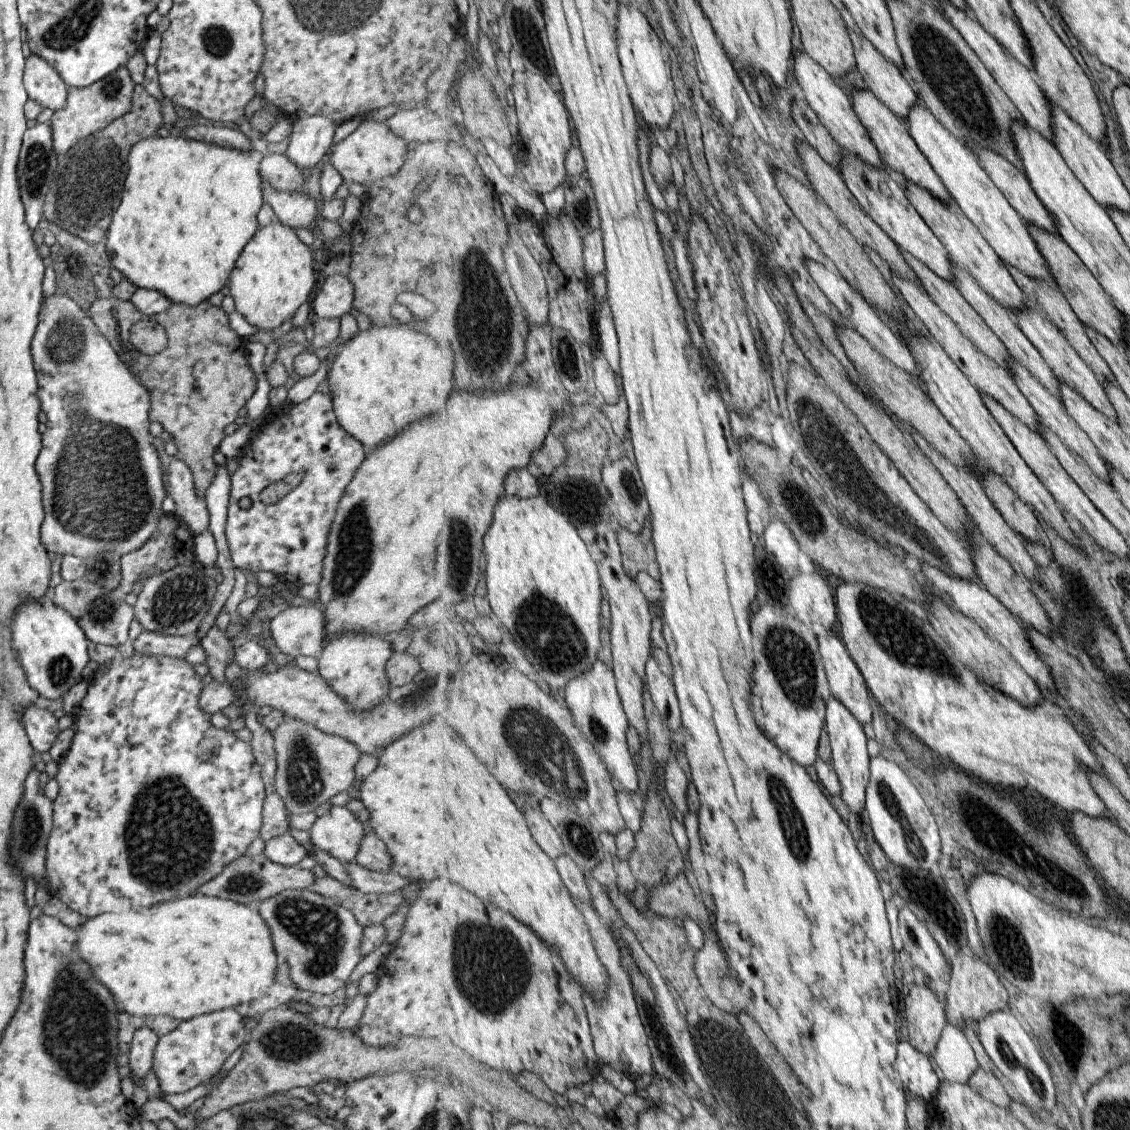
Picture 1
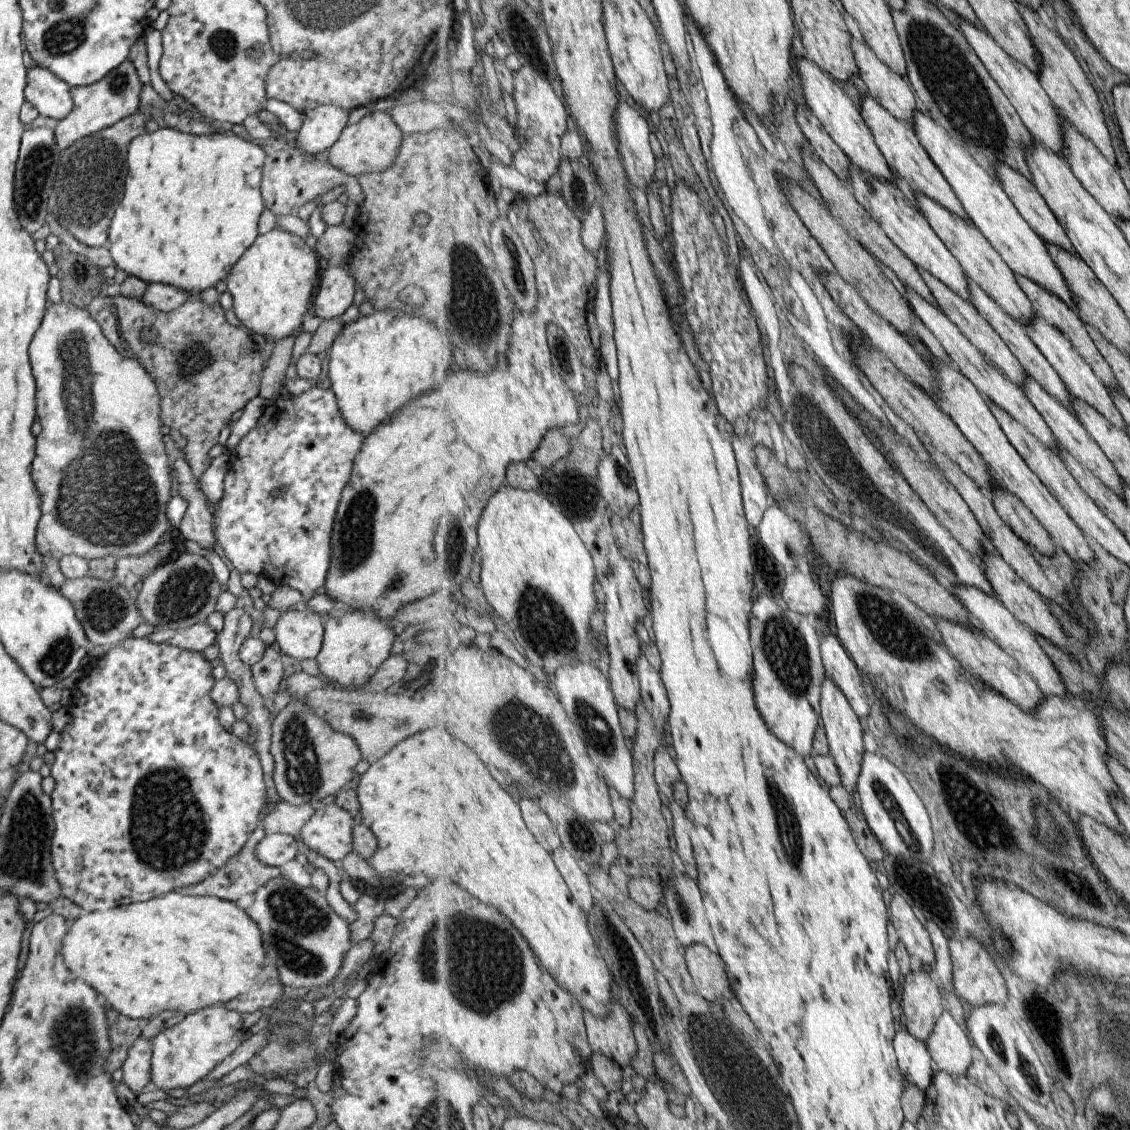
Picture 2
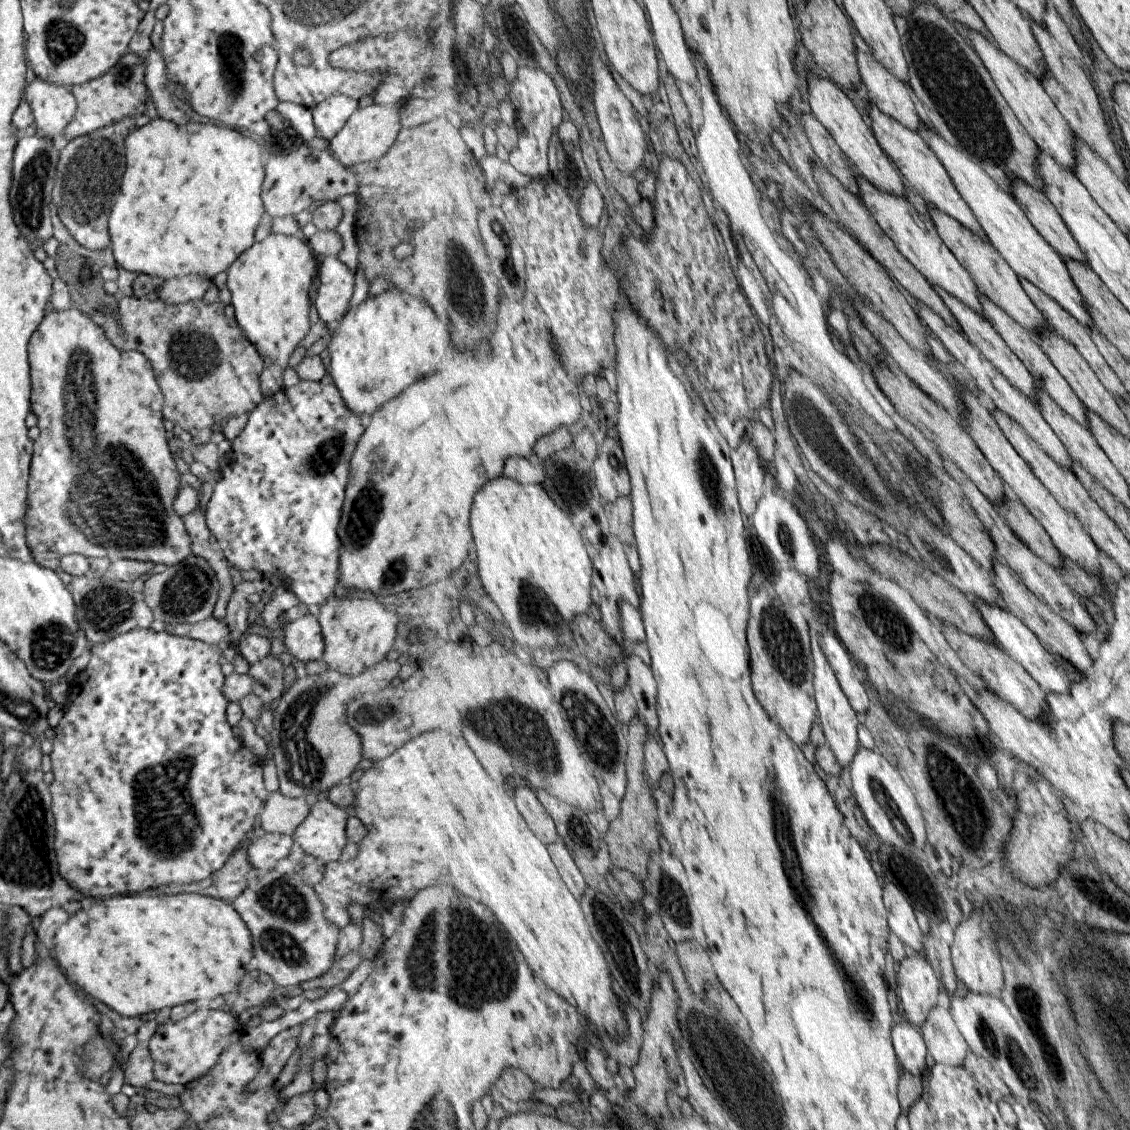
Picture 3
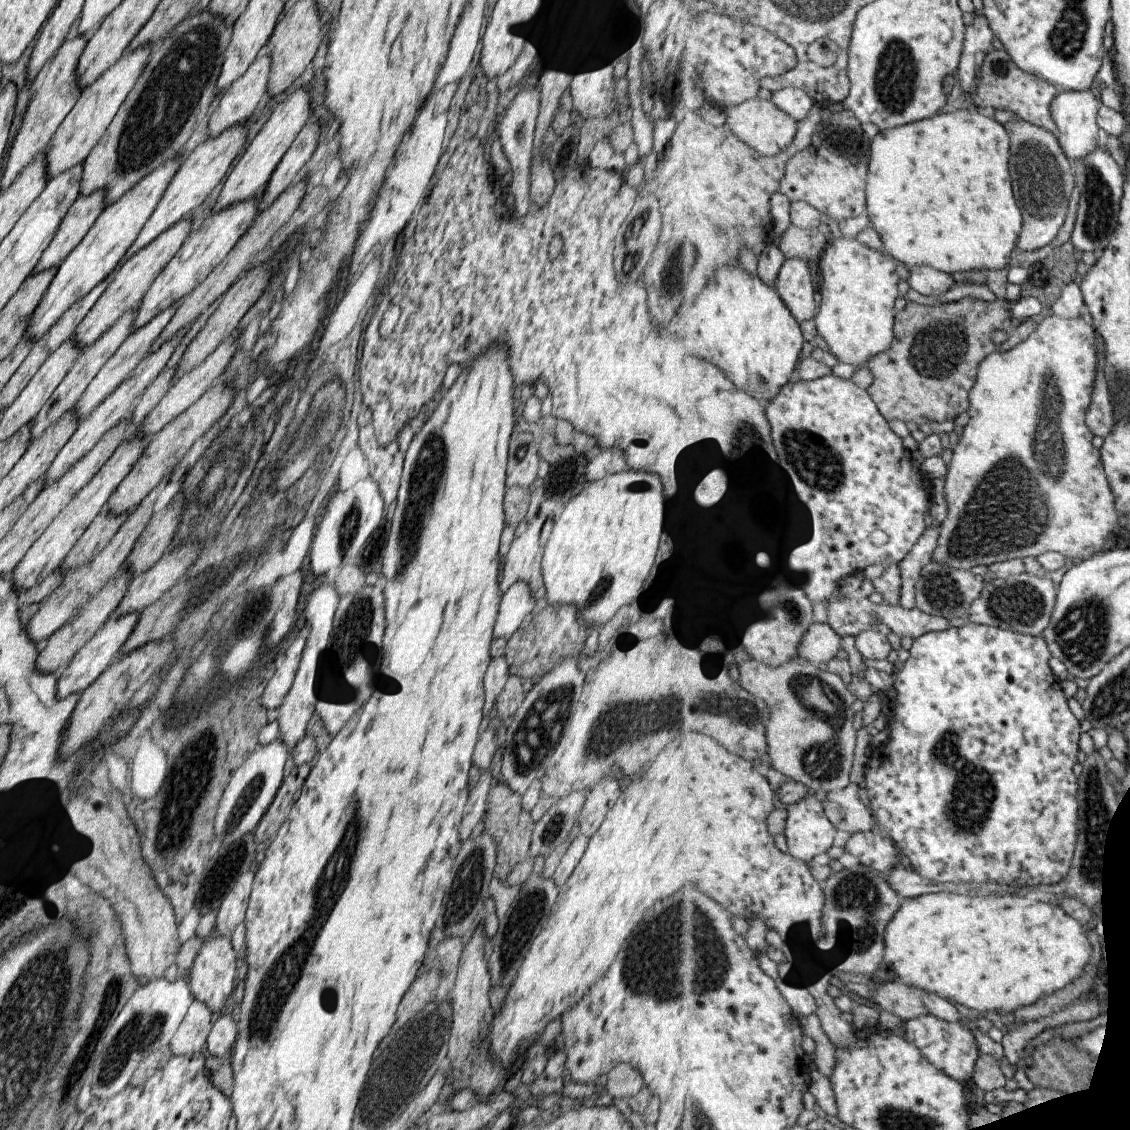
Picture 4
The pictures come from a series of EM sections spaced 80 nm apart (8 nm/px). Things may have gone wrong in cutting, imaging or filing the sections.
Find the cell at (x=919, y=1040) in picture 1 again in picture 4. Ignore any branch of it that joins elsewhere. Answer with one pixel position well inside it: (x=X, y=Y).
(x=211, y=977)

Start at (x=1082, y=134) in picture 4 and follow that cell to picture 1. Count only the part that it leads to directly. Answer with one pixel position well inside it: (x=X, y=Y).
(x=44, y=85)

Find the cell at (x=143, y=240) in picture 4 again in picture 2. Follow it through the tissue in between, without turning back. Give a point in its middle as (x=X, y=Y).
(x=898, y=141)

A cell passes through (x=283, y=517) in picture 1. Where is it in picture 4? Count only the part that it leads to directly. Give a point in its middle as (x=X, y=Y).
(x=852, y=501)

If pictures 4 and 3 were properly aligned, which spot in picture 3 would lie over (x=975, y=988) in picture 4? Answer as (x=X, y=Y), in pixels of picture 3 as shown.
(x=154, y=988)

